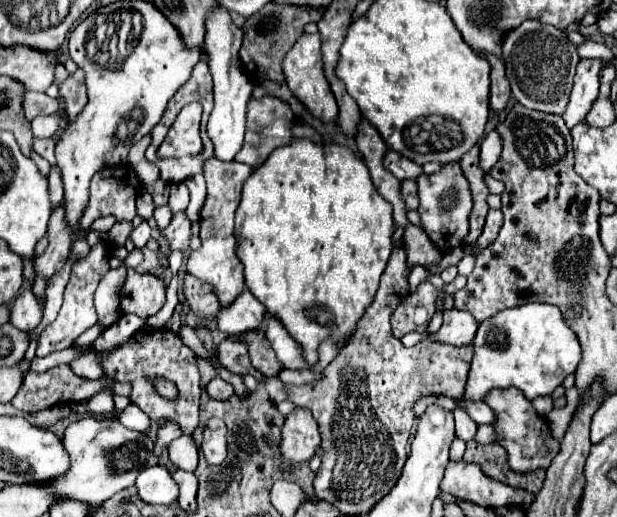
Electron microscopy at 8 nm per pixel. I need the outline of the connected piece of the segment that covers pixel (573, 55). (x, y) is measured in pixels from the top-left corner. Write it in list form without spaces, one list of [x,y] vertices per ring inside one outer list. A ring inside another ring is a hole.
[[[526,21],[506,35],[502,49],[506,75],[510,79],[512,95],[516,97],[516,101],[520,101],[528,109],[562,115],[572,91],[576,65],[580,61],[576,47],[568,41],[568,37],[552,25]]]

